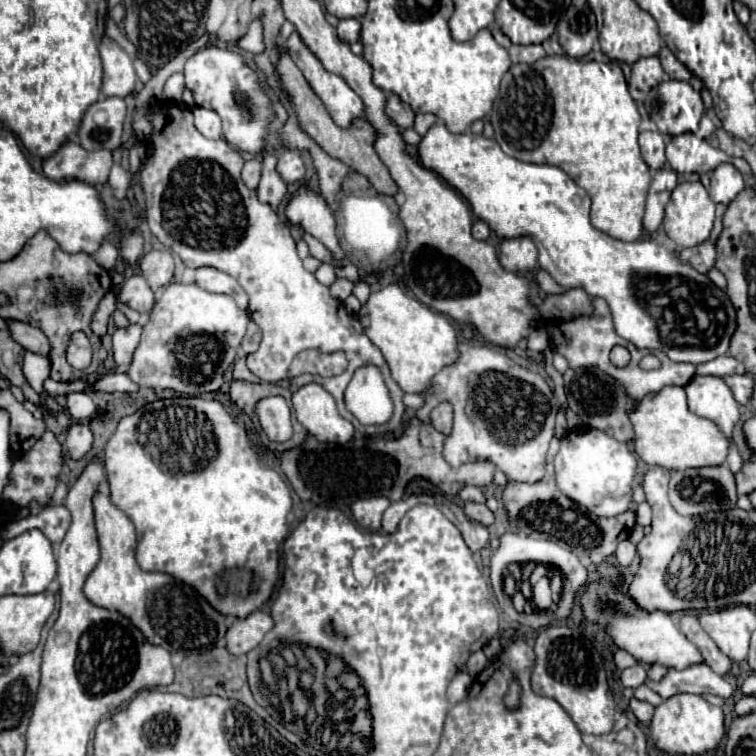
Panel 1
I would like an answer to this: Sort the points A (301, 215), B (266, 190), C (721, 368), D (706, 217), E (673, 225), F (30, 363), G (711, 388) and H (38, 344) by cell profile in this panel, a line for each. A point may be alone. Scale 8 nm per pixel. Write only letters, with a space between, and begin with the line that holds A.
A
B
C
D E
F
G
H

